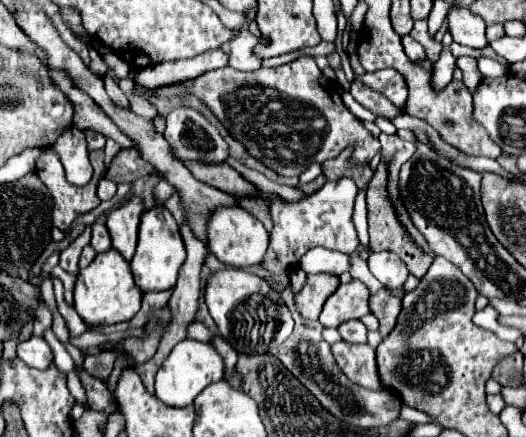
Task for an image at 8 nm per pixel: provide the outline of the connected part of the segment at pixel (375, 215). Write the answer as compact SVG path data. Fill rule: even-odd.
M381 161L373 179L369 181L369 187L367 187L367 209L369 209L369 247L371 251L393 251L401 257L401 261L407 265L409 273L413 273L415 277L423 277L433 261L431 255L423 253L401 229L401 225L397 223L397 217L395 217L395 211L387 199L387 171L385 171L385 163Z

